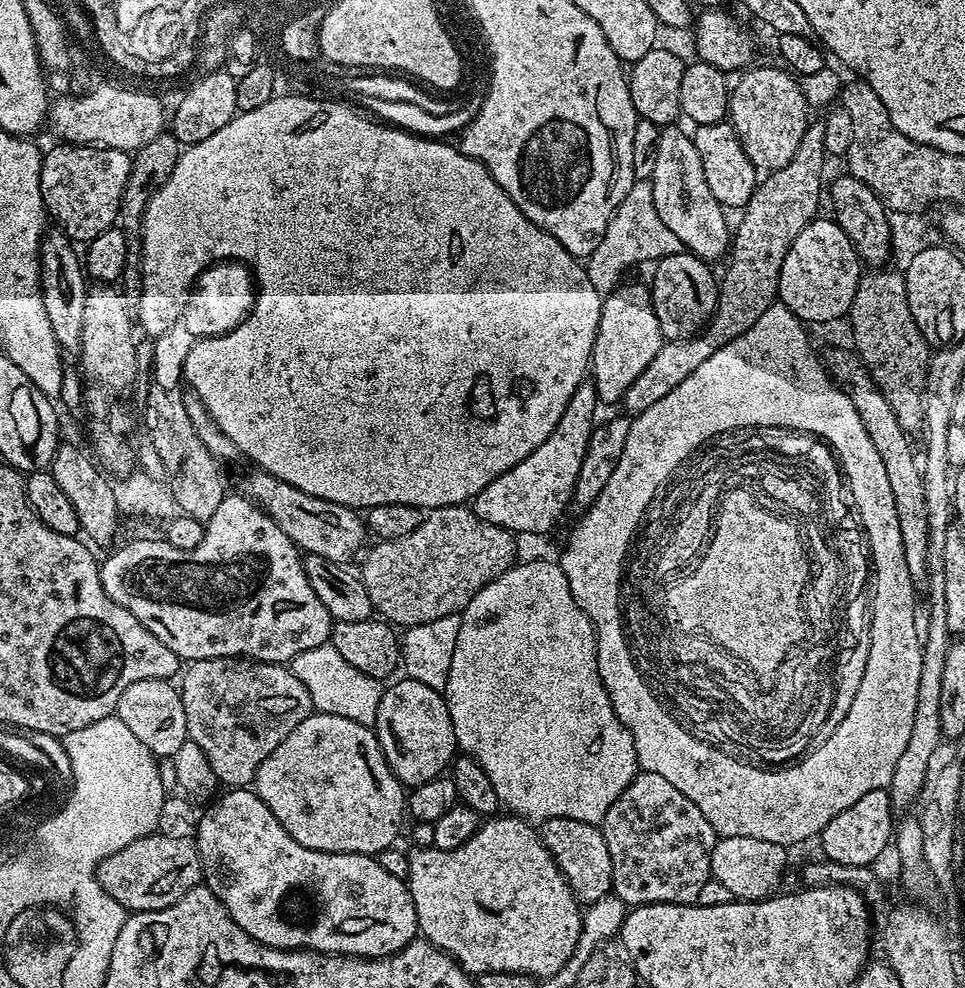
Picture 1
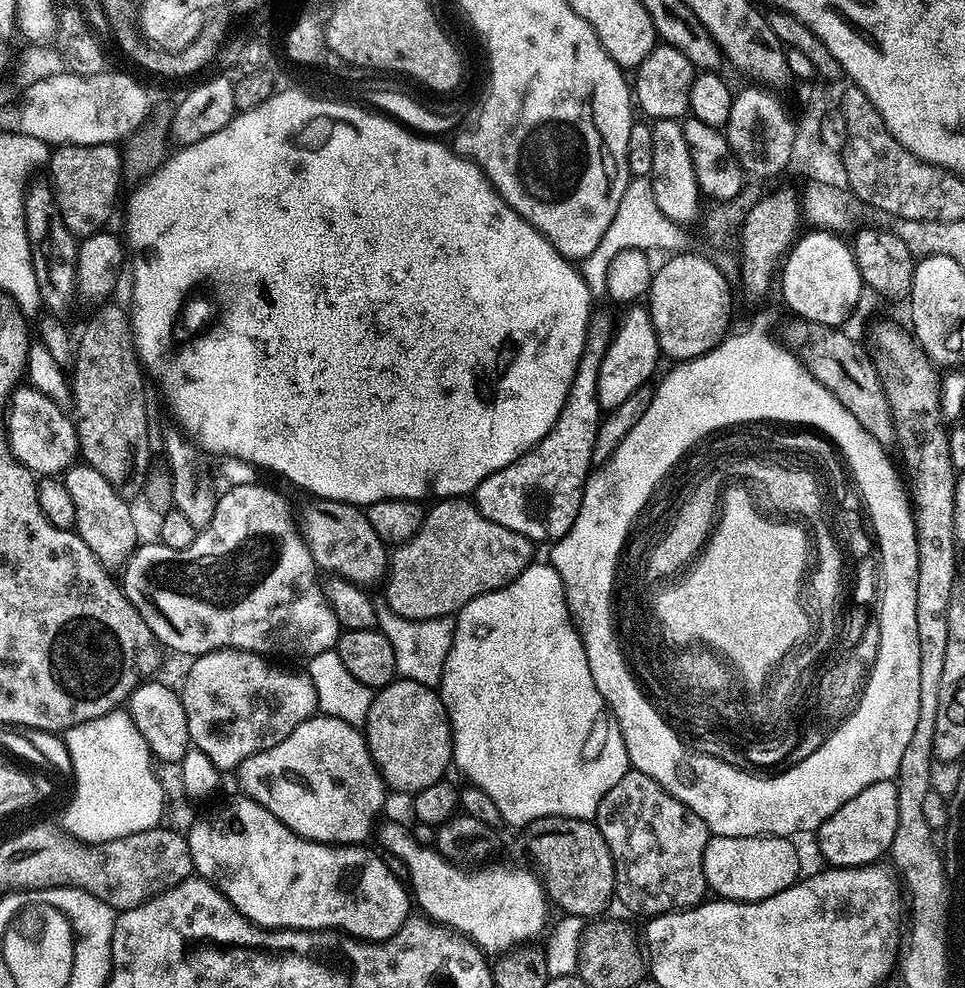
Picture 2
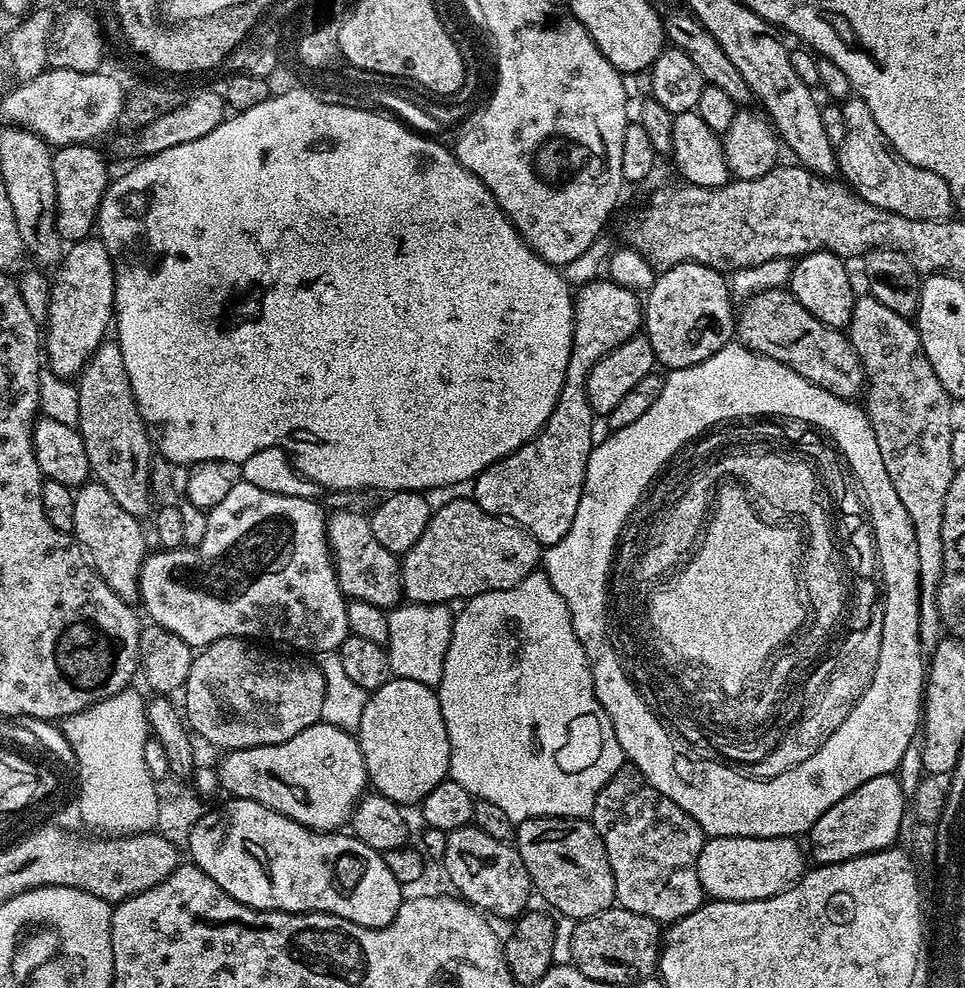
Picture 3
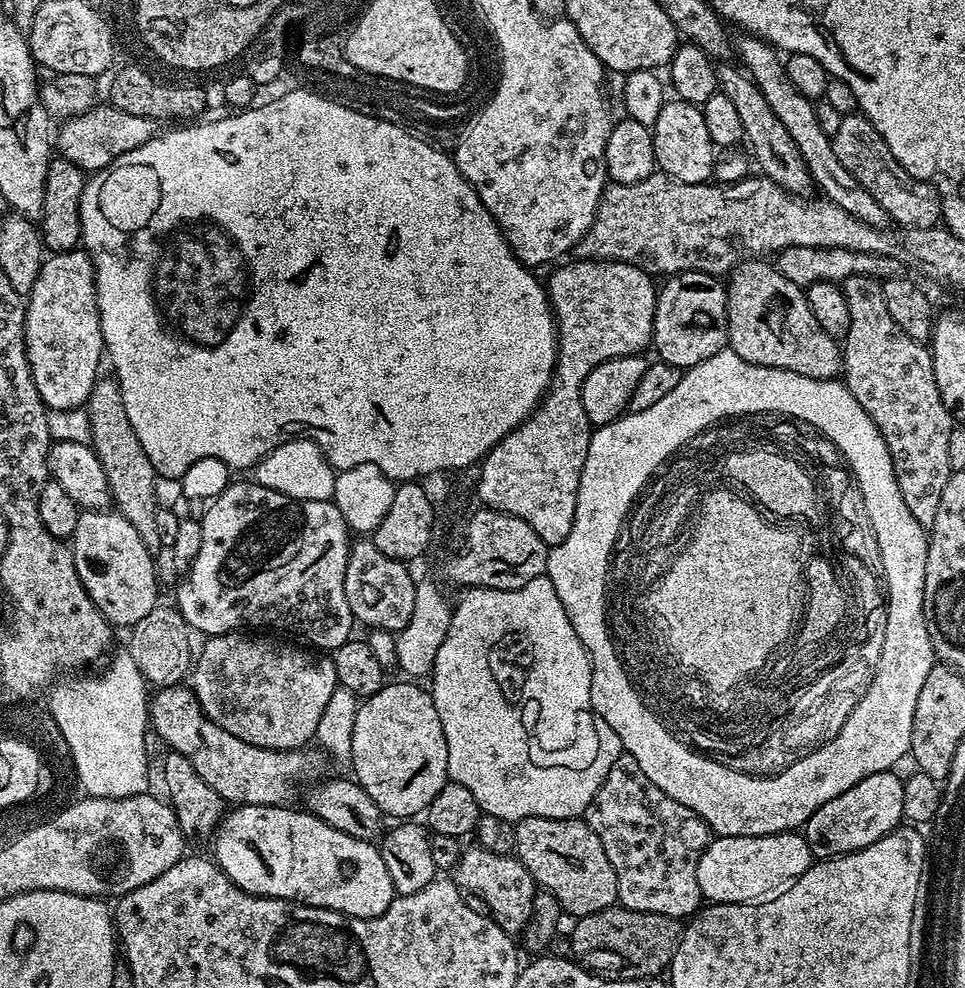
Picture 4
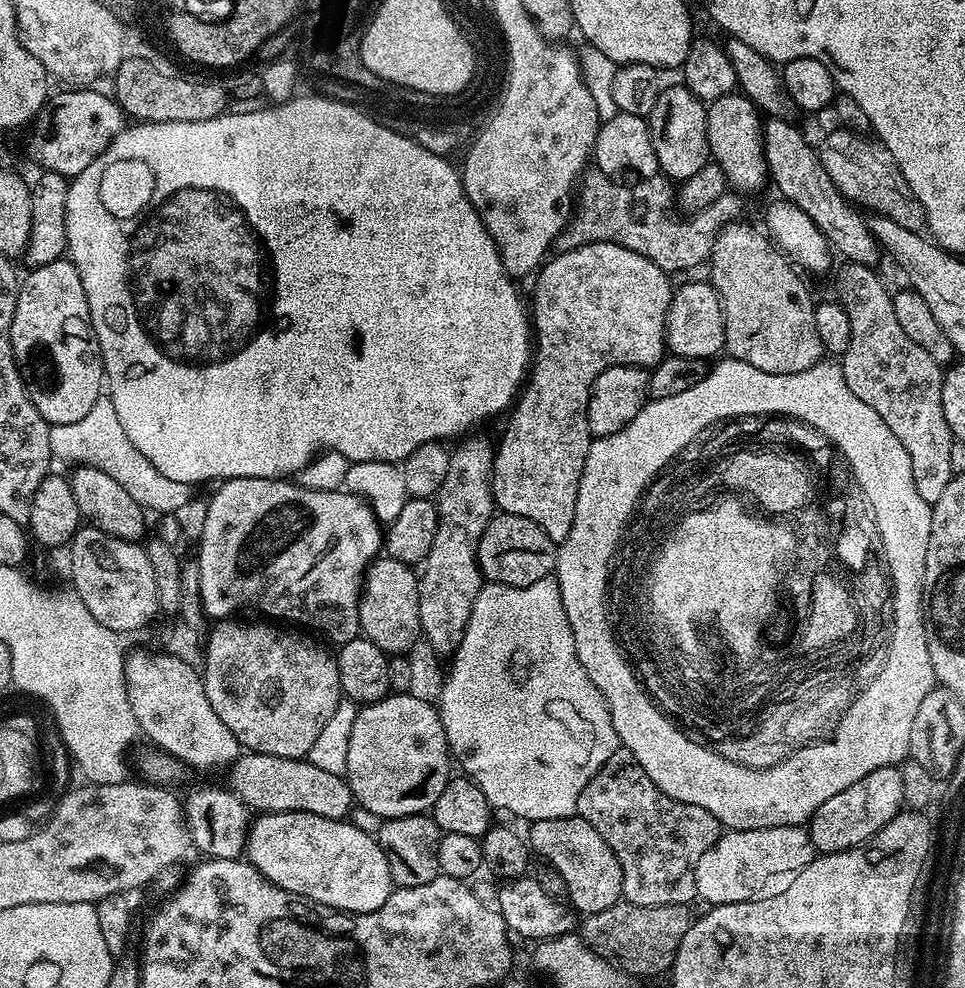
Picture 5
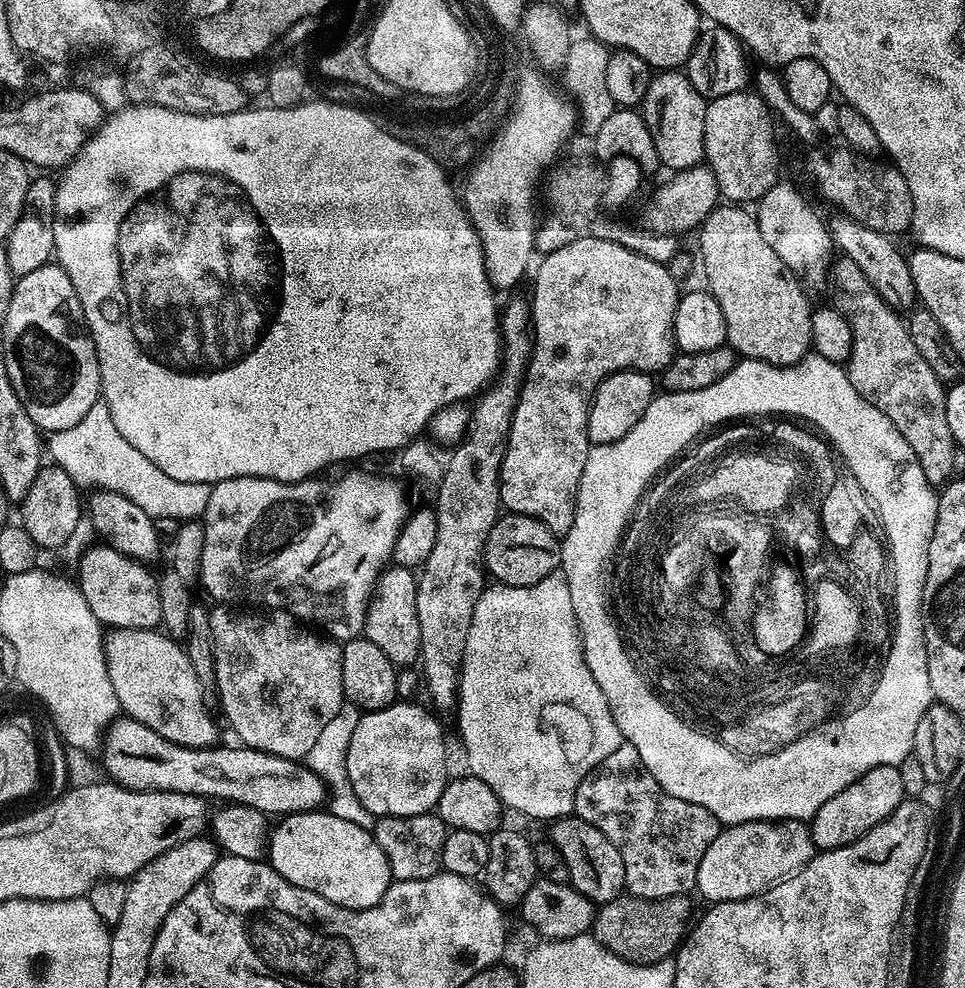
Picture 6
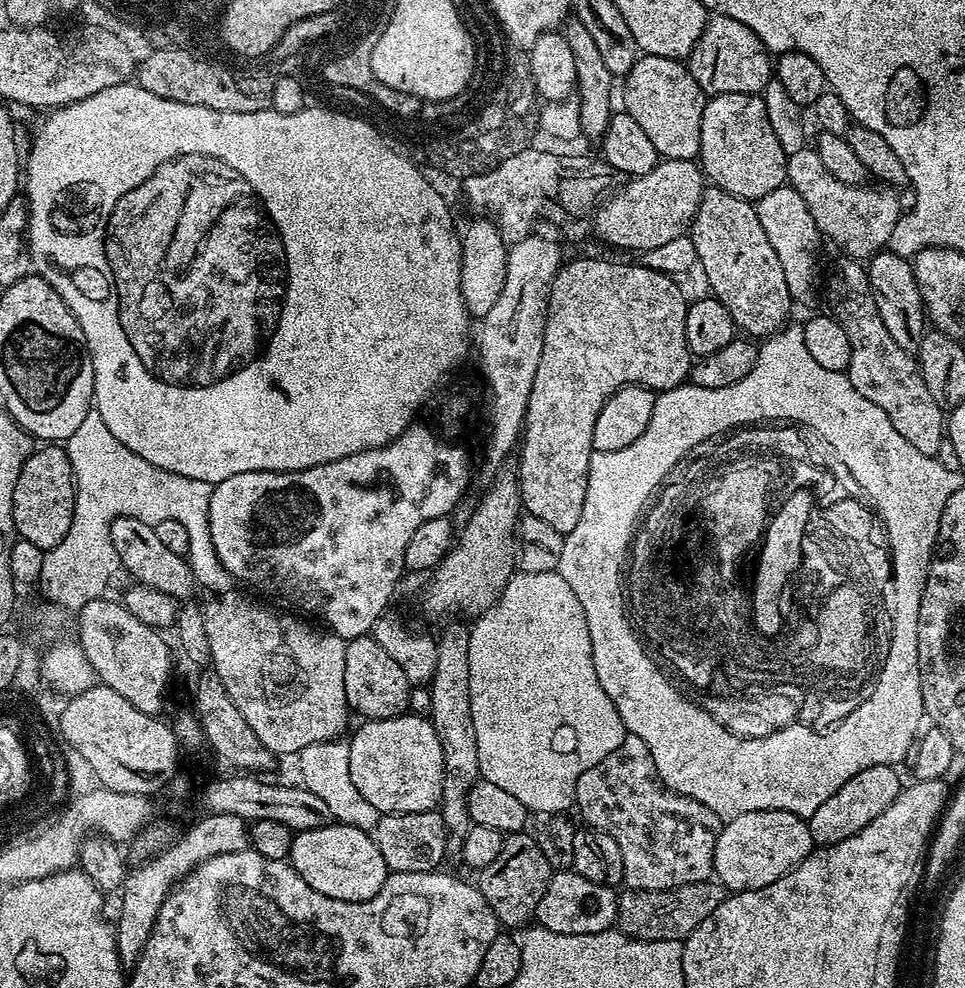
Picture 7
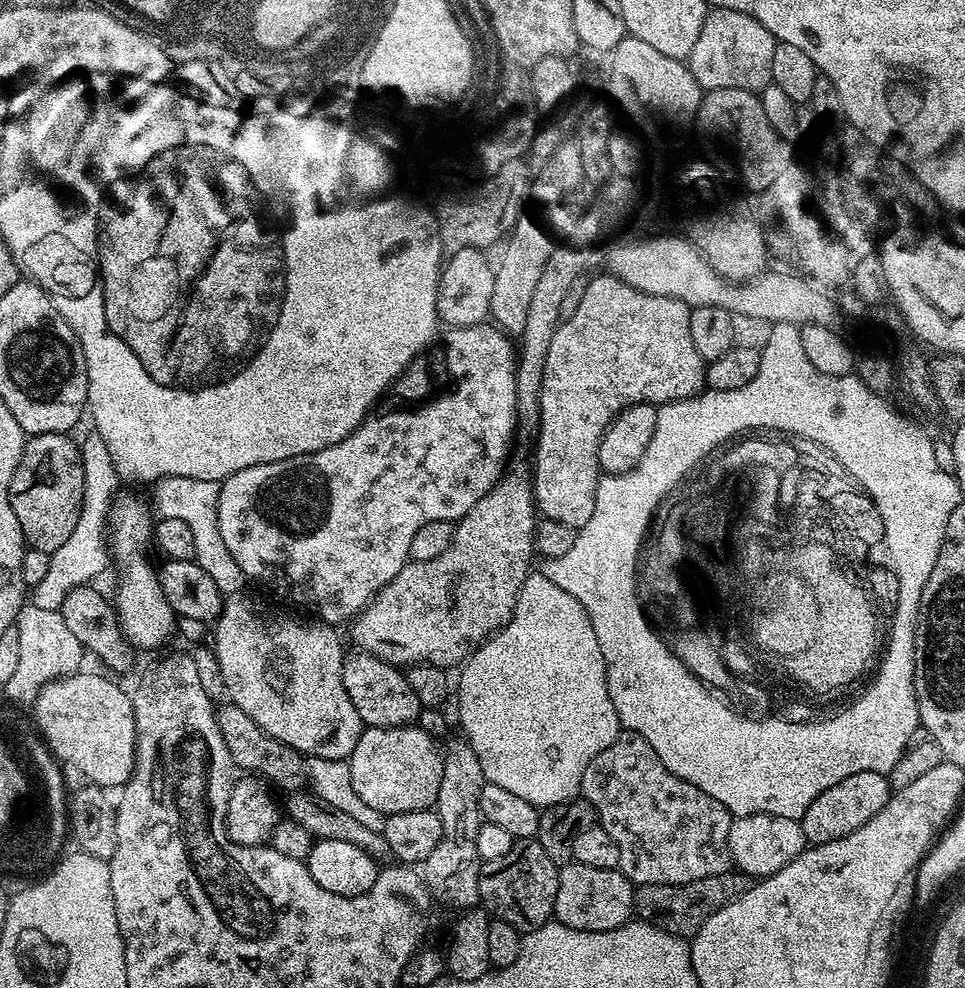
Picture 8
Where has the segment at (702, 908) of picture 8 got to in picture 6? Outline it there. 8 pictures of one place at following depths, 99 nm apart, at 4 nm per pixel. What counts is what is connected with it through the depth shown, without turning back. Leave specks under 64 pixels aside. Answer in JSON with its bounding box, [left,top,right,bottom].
[590,894,693,964]

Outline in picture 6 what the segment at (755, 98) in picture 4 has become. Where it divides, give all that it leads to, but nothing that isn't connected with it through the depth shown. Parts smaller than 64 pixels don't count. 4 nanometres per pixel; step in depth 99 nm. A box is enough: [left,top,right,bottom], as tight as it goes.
[827,214,917,310]

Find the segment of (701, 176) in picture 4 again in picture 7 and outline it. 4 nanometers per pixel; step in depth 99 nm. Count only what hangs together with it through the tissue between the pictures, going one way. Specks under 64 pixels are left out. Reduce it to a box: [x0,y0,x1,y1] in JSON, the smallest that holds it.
[622,54,706,160]

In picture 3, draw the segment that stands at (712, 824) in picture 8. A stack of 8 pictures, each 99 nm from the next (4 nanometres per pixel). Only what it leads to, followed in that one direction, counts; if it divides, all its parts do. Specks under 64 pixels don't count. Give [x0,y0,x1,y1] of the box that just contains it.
[590,763,706,922]

